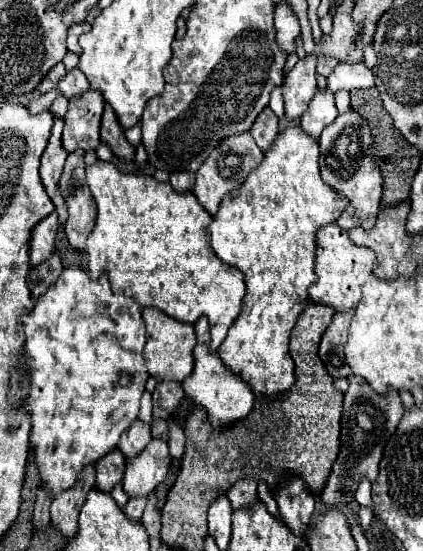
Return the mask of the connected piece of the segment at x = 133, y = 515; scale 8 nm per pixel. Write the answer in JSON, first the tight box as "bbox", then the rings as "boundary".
{"bbox":[125,498,147,522],"boundary":[[[129,498],[129,502],[127,502],[127,506],[125,506],[125,516],[129,518],[129,520],[135,520],[135,522],[139,522],[141,520],[141,514],[143,514],[143,508],[145,508],[145,502],[147,502],[147,498]]]}

